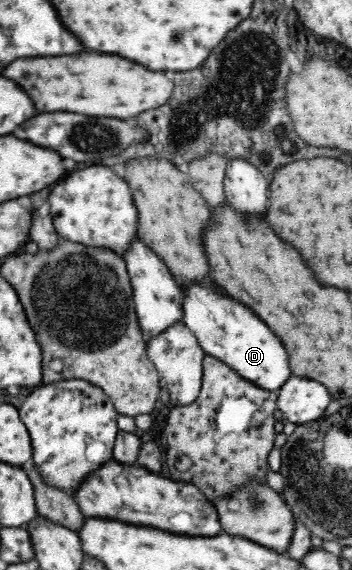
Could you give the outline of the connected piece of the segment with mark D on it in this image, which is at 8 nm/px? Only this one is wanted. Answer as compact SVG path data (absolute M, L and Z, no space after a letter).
M193 284L184 291L183 298L183 323L193 331L197 337L201 349L211 356L229 366L241 378L249 381L255 387L265 390L266 392L278 392L291 378L289 364L287 364L287 352L281 344L281 340L275 336L274 332L264 323L259 320L250 308L243 304L239 304L236 300L223 298L221 293L214 292L212 288L203 284Z

